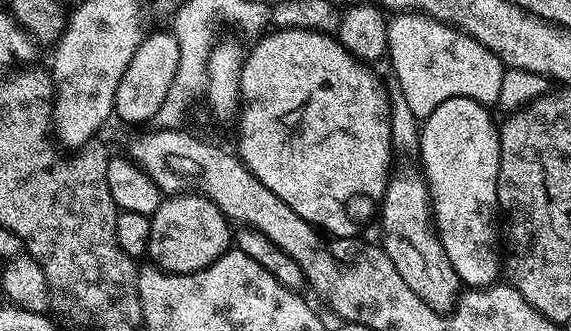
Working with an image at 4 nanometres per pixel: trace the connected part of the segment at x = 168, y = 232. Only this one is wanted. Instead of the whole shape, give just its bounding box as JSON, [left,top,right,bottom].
[147,193,232,275]

